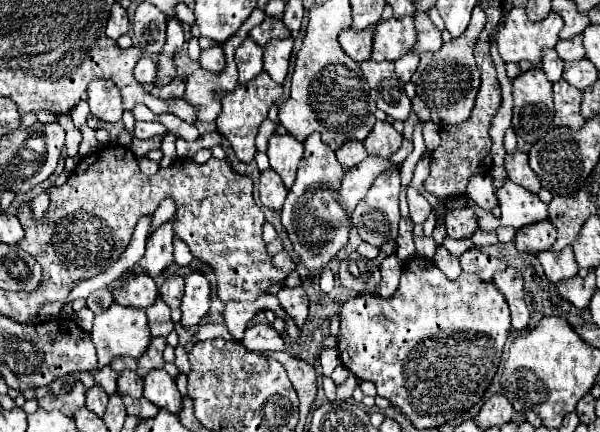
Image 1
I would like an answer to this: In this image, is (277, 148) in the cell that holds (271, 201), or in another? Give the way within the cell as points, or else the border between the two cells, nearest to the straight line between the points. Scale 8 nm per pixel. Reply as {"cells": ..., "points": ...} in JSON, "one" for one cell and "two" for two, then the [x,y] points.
{"cells":"two","points":[[271,168],[274,171],[276,171],[278,175],[280,175],[282,181],[284,182],[284,187],[286,187],[286,189],[288,190]]}

